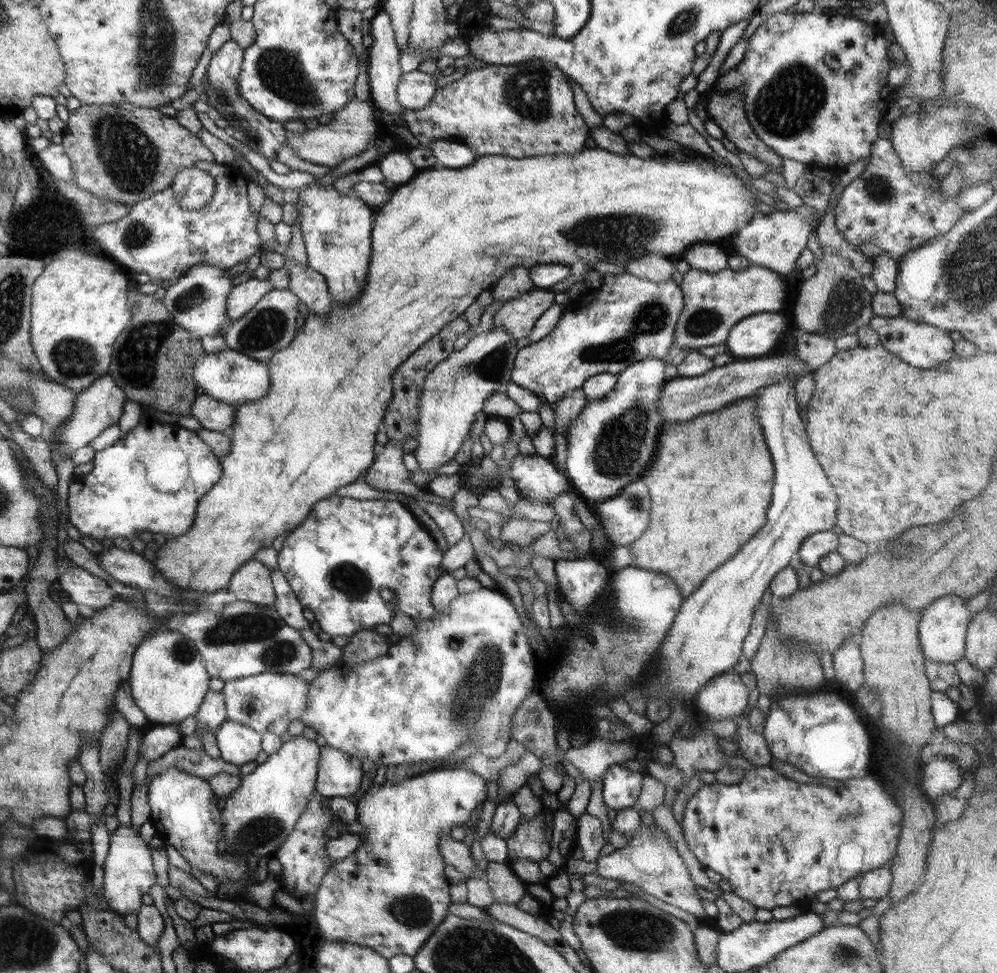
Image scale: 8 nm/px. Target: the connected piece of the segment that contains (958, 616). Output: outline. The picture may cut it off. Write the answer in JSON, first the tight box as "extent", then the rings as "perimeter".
{"extent":[918,595,971,664],"perimeter":[[[946,595],[934,600],[922,614],[918,625],[922,652],[927,660],[953,664],[965,657],[967,629],[971,621],[968,601],[956,595]]]}

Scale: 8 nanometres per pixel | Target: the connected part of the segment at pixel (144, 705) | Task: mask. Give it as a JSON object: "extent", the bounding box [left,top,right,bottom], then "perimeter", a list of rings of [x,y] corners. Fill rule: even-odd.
{"extent":[128,628,211,725],"perimeter":[[[164,628],[148,633],[137,648],[138,652],[133,654],[132,670],[129,672],[128,681],[134,702],[142,709],[146,718],[152,725],[178,725],[186,718],[195,716],[206,693],[210,690],[208,682],[211,676],[205,667],[203,656],[198,652],[194,643],[182,633]]]}

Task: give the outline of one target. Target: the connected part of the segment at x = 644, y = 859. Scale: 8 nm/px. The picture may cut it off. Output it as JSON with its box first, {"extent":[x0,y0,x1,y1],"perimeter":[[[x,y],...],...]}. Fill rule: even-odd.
{"extent":[595,822,708,922],"perimeter":[[[642,822],[640,830],[636,830],[636,834],[629,837],[626,848],[616,849],[606,856],[598,856],[595,875],[604,879],[634,884],[634,886],[642,888],[646,894],[652,894],[658,900],[663,900],[672,904],[672,906],[676,906],[676,908],[686,910],[701,922],[708,918],[701,905],[701,897],[696,891],[698,886],[692,882],[682,856],[672,846],[666,832],[656,823],[648,826]]]}

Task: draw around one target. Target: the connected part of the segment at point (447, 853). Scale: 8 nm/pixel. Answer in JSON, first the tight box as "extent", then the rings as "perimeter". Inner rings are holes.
{"extent":[438,835,474,879],"perimeter":[[[442,835],[438,839],[438,850],[445,864],[454,866],[466,879],[474,877],[474,857],[469,840],[459,842],[451,835]]]}

